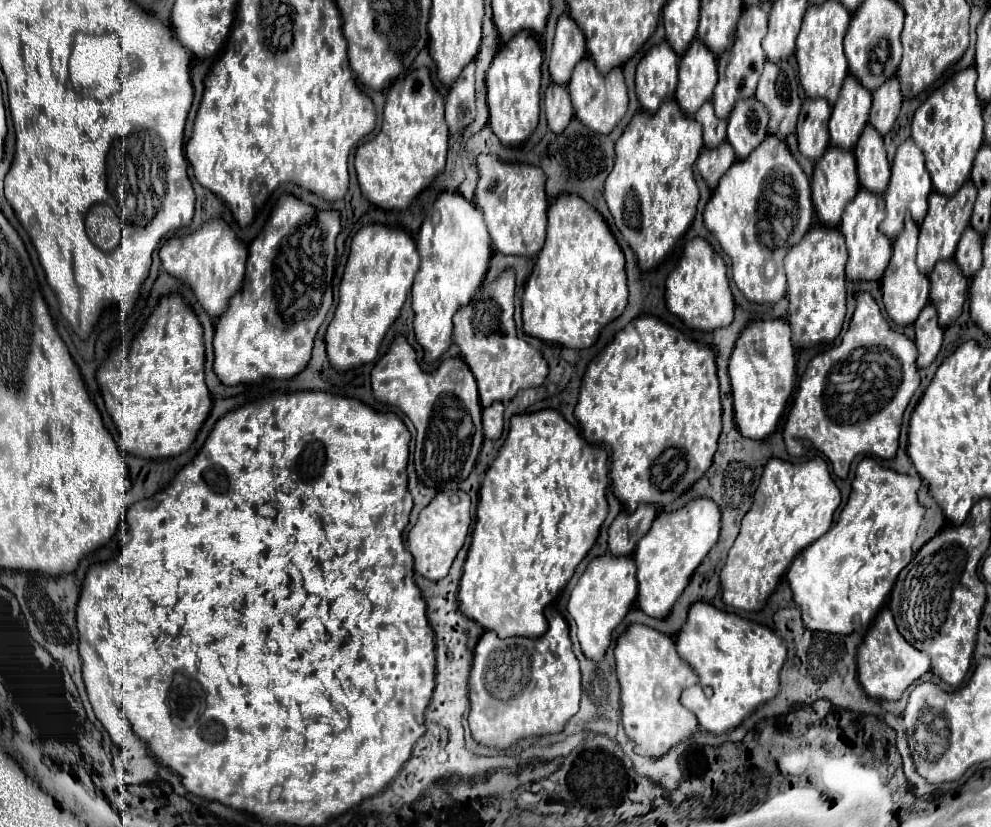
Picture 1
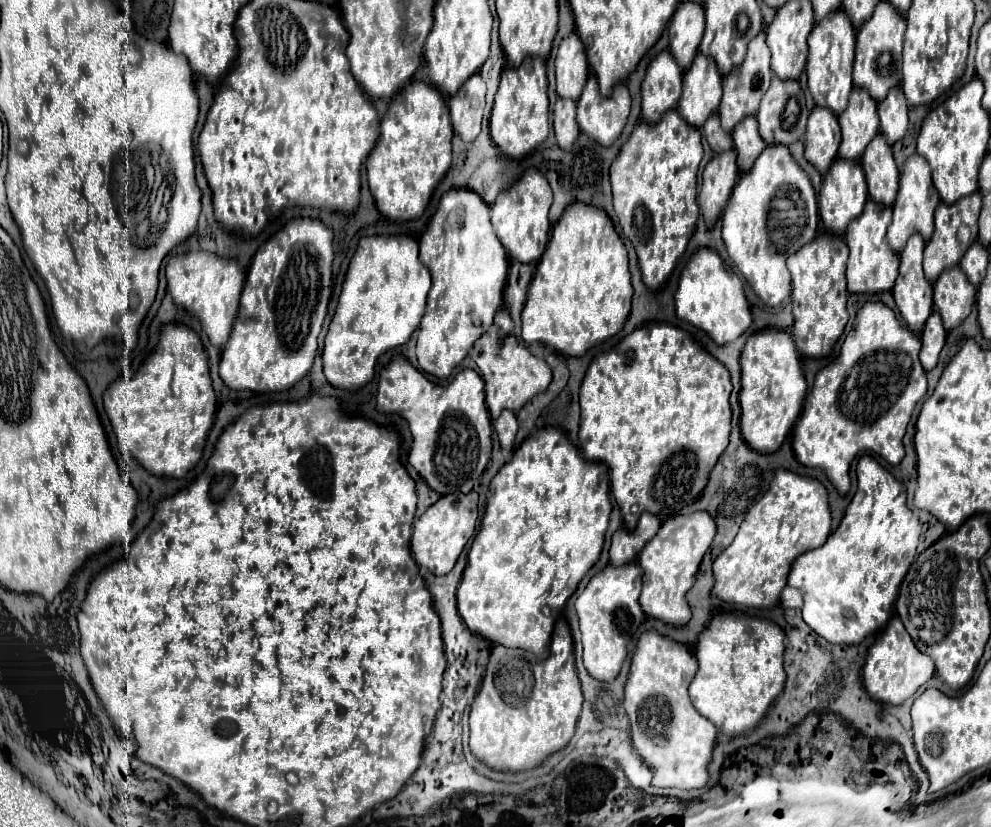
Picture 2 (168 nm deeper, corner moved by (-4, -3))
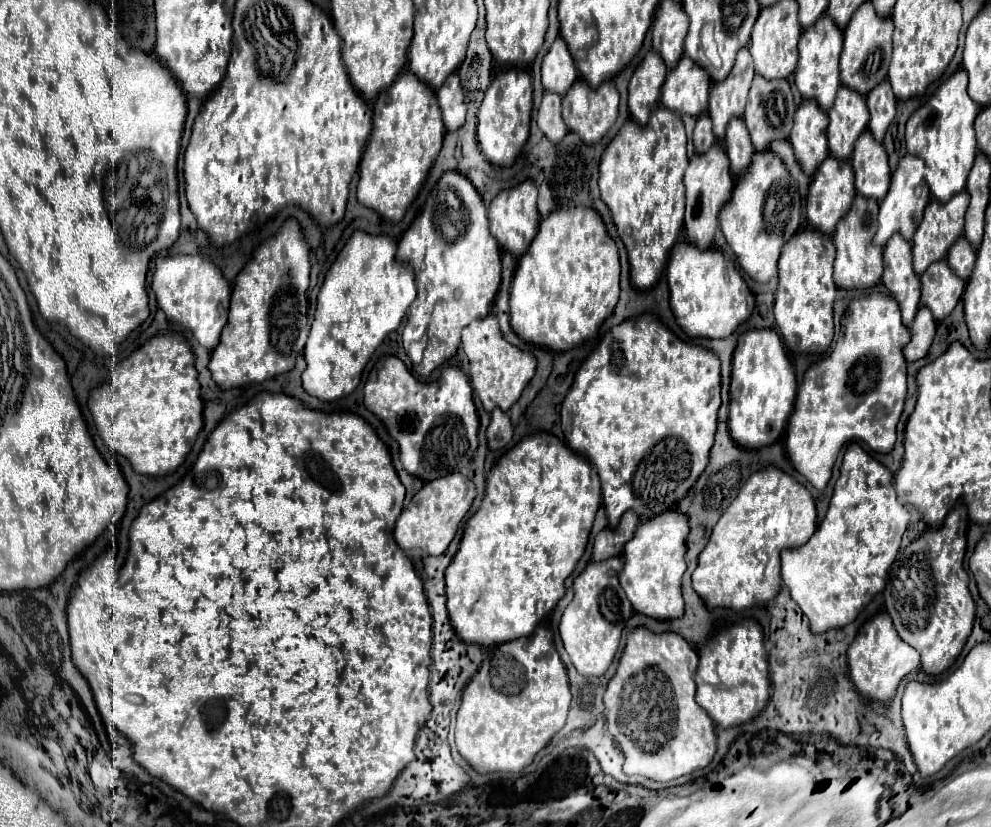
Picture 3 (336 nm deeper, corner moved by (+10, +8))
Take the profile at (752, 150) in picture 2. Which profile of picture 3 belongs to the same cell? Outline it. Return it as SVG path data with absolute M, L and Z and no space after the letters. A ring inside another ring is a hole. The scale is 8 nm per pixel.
M733 117L729 121L729 127L727 127L727 133L725 133L723 145L725 145L727 157L731 161L733 175L745 173L745 169L751 163L751 155L755 153L755 147L753 147L753 143L749 139L749 133L747 133L747 127L745 127L743 119Z

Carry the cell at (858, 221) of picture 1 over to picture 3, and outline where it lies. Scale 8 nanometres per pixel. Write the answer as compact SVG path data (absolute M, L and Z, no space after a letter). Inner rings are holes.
M857 195L851 211L837 223L833 233L833 243L837 247L835 257L835 283L843 289L865 289L879 283L883 273L883 249L875 247L871 243L875 231L877 231L877 211L879 203L875 199L865 199Z

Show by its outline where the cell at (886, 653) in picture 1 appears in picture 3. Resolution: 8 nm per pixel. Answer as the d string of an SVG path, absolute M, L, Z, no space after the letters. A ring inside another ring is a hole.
M879 613L871 621L867 621L855 641L849 647L849 675L857 687L857 691L875 701L889 701L901 683L901 679L919 667L919 651L905 643L897 631L893 631L893 623L887 613Z

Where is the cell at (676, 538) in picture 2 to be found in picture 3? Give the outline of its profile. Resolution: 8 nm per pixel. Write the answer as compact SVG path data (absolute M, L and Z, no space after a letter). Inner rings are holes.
M665 511L665 515L655 515L653 519L643 521L633 539L625 545L625 567L619 575L619 583L623 591L627 593L633 609L641 615L653 617L653 619L677 619L683 617L683 597L681 597L681 577L685 573L685 539L689 535L689 519L681 515L679 511Z

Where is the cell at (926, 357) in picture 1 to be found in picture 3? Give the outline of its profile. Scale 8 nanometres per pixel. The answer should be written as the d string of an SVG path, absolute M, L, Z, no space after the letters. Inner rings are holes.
M921 307L911 325L911 341L903 349L907 361L919 361L927 355L935 337L935 319L927 307Z

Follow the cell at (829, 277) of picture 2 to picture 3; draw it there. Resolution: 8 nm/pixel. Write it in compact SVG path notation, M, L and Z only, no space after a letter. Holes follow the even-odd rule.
M811 227L801 229L785 243L779 257L779 285L775 295L775 323L793 353L823 353L833 339L833 261L835 247L831 235L821 235Z

